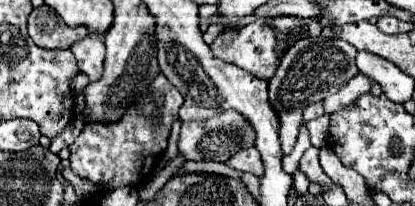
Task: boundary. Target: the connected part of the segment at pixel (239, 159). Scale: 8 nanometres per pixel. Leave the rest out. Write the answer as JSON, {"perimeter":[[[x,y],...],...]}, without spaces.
{"perimeter":[[[257,148],[241,150],[233,158],[229,158],[227,164],[233,166],[233,170],[237,170],[237,172],[249,172],[259,178],[263,176],[263,162],[261,162],[261,154],[257,152]]]}

